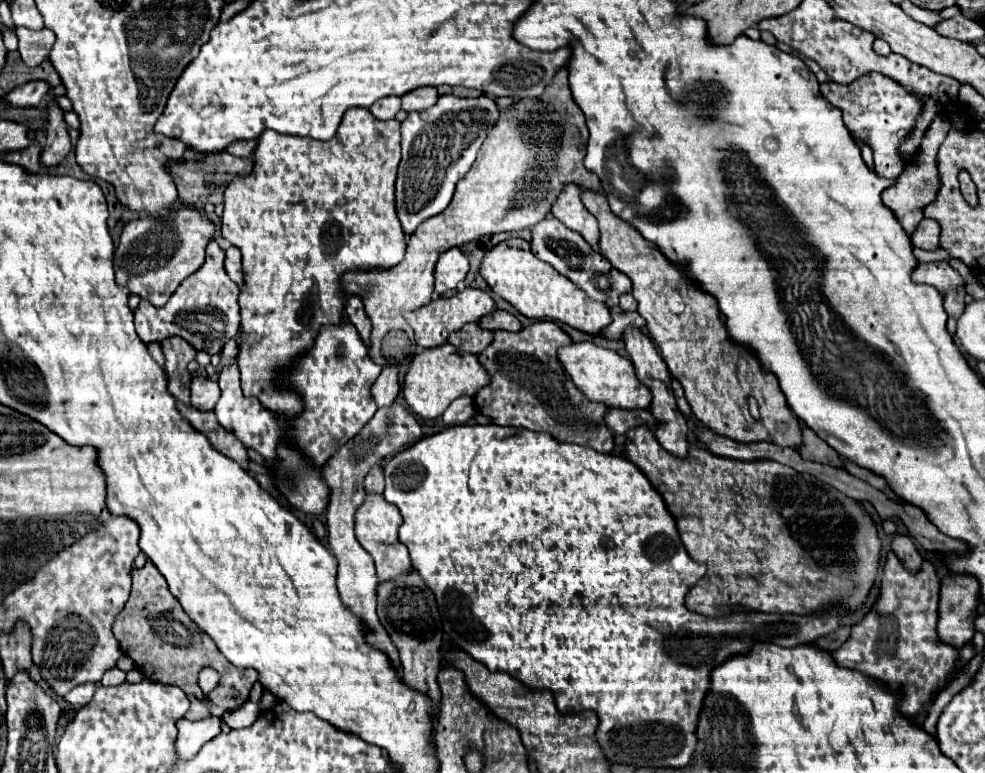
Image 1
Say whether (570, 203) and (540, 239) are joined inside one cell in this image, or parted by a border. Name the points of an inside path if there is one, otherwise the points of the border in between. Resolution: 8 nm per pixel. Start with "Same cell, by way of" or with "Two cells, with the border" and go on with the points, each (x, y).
Two cells, with the border (550, 215), (555, 216), (563, 225), (569, 226), (573, 231), (580, 233), (593, 249), (598, 250)

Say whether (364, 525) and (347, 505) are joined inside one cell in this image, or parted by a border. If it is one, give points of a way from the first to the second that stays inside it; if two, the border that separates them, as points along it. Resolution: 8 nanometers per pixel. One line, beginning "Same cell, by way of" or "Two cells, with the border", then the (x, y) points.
Two cells, with the border (366, 494), (363, 504), (357, 509), (354, 516), (354, 532), (361, 547), (373, 558), (376, 574), (380, 580)

